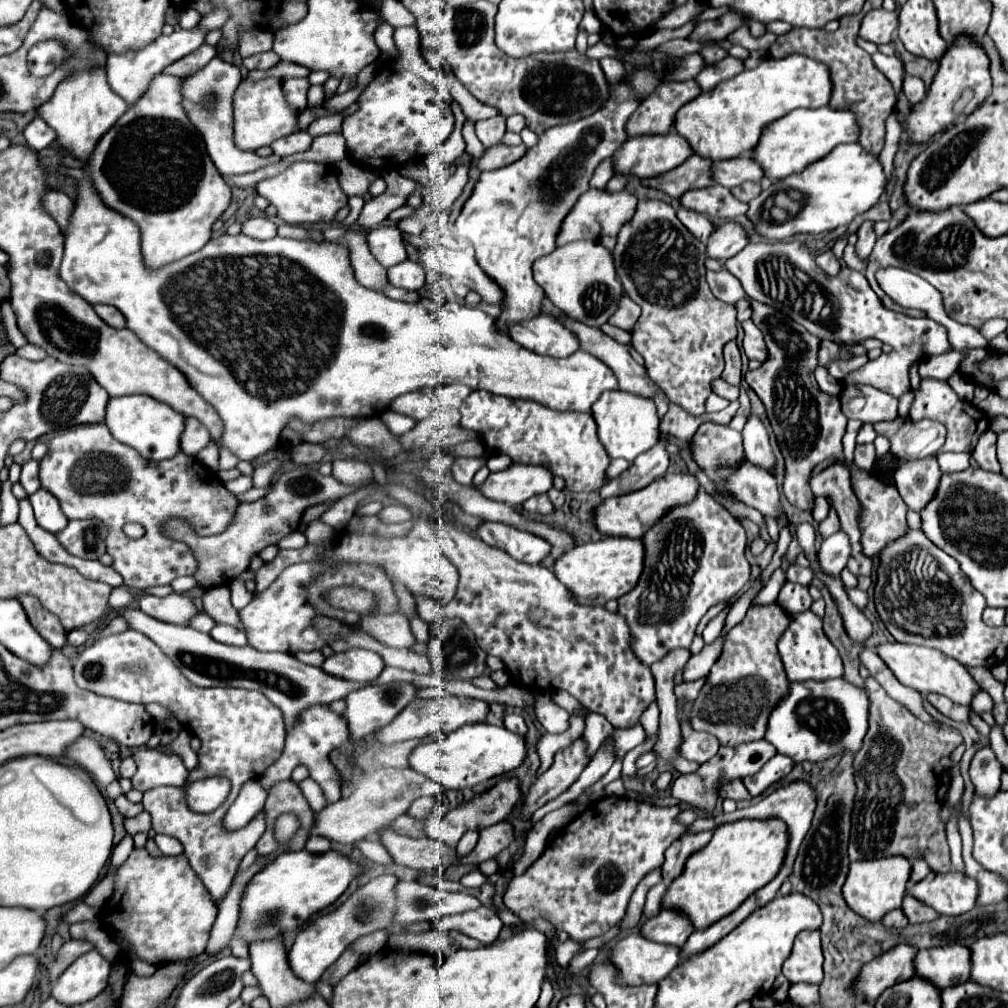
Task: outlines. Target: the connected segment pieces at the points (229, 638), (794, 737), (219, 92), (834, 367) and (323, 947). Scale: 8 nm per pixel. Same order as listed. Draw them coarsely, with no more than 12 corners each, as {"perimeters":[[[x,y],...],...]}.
{"perimeters":[[[215,625],[211,637],[225,645],[243,647],[247,637],[227,625]],[[843,681],[789,683],[765,739],[795,763],[857,751],[869,699]],[[215,57],[183,81],[183,107],[221,175],[281,157],[233,143],[239,67]],[[867,355],[835,359],[827,363],[829,375],[843,379],[867,363]],[[395,875],[305,925],[289,965],[317,983],[355,939],[393,925]]]}

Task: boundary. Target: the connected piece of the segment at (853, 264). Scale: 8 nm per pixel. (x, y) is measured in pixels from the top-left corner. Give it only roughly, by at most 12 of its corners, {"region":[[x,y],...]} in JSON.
{"region":[[851,243],[845,245],[843,261],[847,267],[865,271],[865,261],[857,259]]}

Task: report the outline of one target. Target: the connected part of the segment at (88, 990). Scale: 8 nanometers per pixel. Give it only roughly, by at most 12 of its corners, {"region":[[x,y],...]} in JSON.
{"region":[[89,951],[53,983],[63,1005],[91,1001],[105,987],[111,963]]}

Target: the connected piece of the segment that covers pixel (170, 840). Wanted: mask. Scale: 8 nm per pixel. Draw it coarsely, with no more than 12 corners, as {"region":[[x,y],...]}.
{"region":[[157,835],[155,843],[165,855],[181,855],[175,837]]}

